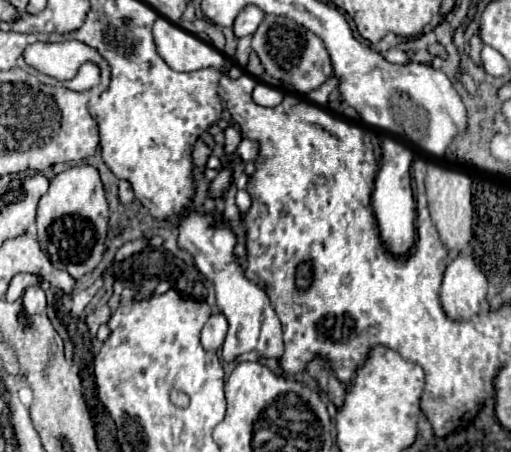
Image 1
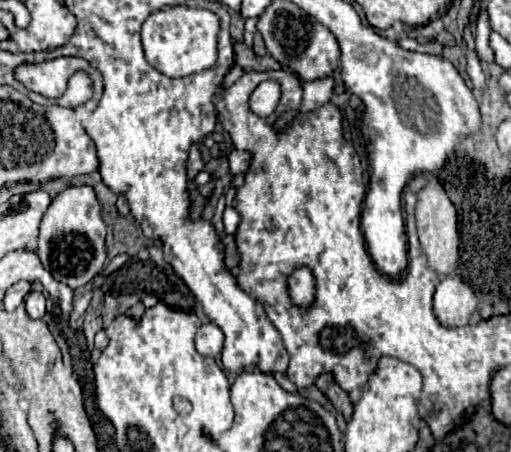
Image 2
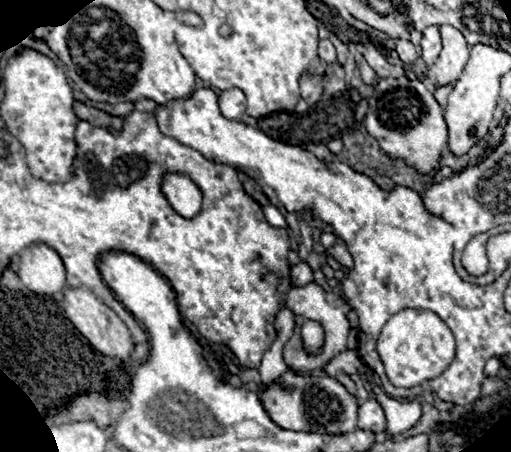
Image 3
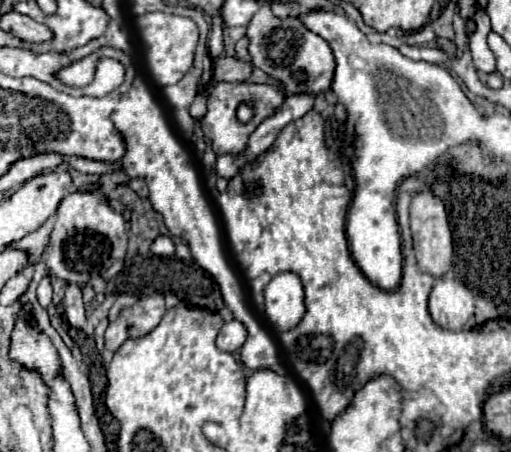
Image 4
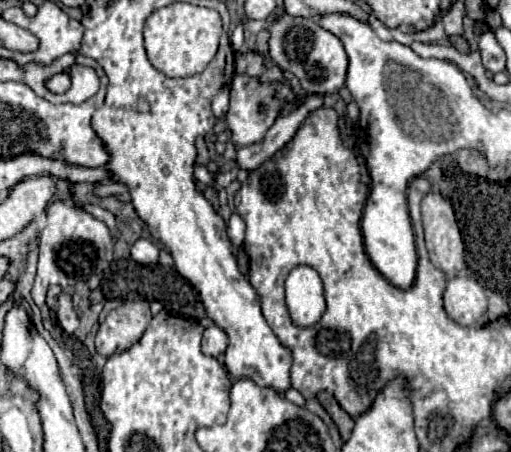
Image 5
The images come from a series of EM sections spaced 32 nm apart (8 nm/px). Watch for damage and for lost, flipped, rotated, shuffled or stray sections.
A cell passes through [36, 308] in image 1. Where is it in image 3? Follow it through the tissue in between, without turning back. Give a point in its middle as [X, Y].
[405, 50]

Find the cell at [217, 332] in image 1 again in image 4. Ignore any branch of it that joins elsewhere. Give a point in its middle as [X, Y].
[232, 337]

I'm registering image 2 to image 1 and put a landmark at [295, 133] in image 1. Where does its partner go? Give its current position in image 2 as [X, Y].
[284, 147]

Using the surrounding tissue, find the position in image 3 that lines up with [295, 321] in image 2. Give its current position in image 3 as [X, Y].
[173, 164]

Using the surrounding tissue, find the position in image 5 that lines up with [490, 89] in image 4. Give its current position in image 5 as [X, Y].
[498, 86]

